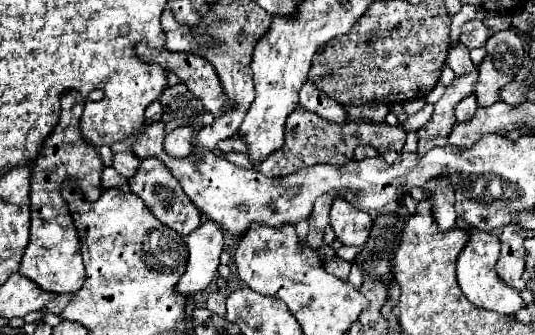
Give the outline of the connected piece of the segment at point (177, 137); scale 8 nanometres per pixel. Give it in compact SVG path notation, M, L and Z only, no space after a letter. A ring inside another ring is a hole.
M177 127L175 131L167 133L165 141L163 141L163 149L165 149L165 153L169 153L169 157L171 155L177 159L187 157L193 149L193 129Z

